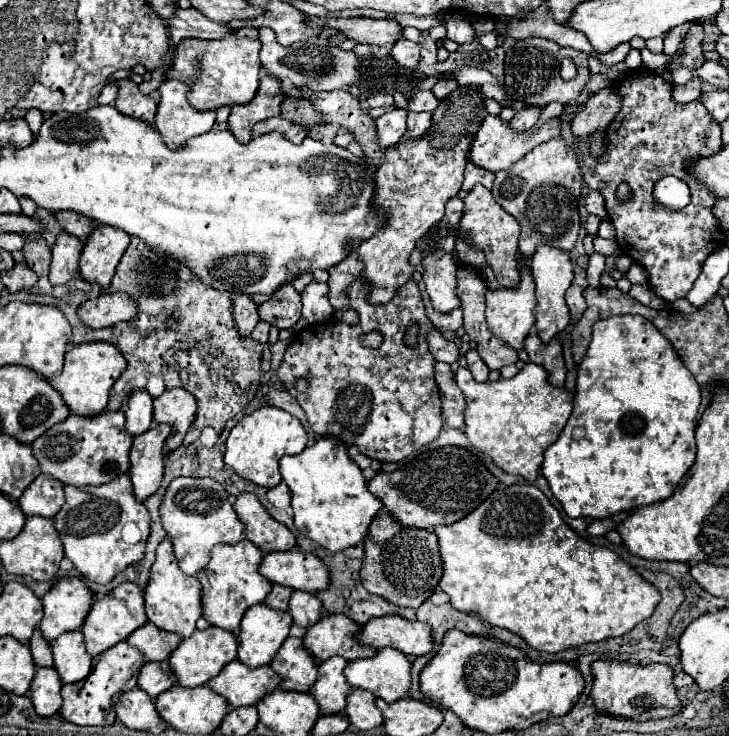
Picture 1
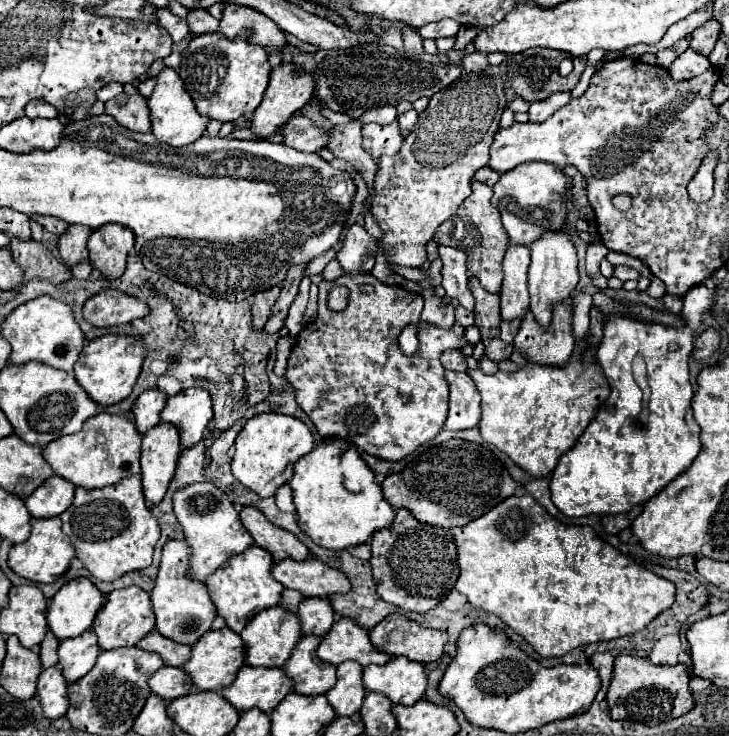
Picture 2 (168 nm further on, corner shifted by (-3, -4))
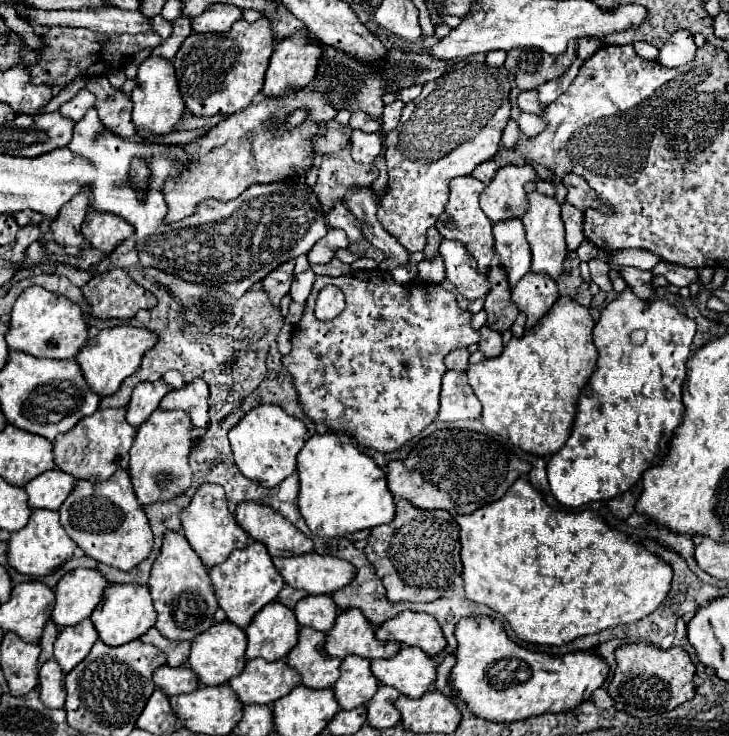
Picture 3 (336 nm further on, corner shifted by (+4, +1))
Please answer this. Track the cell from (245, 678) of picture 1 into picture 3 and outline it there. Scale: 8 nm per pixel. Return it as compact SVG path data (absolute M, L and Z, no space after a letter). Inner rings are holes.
M255 658L255 660L249 660L245 664L245 670L243 670L241 676L235 676L235 678L229 680L229 686L231 686L231 690L237 694L237 698L243 704L271 704L277 698L289 694L291 688L295 688L299 682L301 682L299 680L299 672L289 668L285 664L285 660L267 662L263 658Z

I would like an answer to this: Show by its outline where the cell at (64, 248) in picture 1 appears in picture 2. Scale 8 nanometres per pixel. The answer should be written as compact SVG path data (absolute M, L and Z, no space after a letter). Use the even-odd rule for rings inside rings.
M70 225L66 229L66 233L60 237L58 249L60 249L60 257L66 263L66 267L74 267L74 265L78 265L78 263L88 259L86 241L88 241L90 233L92 233L90 227Z

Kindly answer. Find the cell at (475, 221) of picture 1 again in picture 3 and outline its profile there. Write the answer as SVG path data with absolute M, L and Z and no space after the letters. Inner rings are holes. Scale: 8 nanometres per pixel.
M457 176L451 182L451 196L449 202L445 204L445 212L439 216L435 228L443 238L449 240L459 240L467 246L467 250L475 256L477 268L479 270L489 270L493 260L495 260L495 250L493 250L493 234L491 234L491 220L485 216L485 212L479 206L479 194L483 192L485 184L473 176Z

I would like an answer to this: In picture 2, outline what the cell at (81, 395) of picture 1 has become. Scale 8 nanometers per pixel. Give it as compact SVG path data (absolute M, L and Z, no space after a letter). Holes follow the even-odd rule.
M102 335L92 341L86 341L84 351L74 365L74 375L84 387L84 391L88 391L90 399L94 399L100 407L108 407L120 403L130 395L146 357L148 355L142 339L132 335Z

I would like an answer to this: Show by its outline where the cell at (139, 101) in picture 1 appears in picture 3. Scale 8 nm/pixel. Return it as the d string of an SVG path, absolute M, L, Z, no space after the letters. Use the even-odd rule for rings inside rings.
M105 76L89 78L85 88L95 94L95 108L101 122L111 132L123 138L131 138L135 134L135 126L131 120L131 98L125 92L113 88Z

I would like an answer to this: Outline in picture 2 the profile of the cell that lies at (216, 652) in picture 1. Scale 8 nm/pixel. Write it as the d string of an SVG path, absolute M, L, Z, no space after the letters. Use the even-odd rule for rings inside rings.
M224 627L220 631L210 631L208 635L202 635L192 645L192 659L184 665L184 671L192 677L196 691L220 691L236 679L236 673L240 671L244 661L246 655L242 637L234 633L230 627Z

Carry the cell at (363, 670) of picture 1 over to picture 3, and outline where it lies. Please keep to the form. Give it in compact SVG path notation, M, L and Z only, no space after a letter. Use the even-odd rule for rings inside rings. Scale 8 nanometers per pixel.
M405 646L397 656L371 660L373 676L407 698L421 698L435 680L435 662L421 650Z

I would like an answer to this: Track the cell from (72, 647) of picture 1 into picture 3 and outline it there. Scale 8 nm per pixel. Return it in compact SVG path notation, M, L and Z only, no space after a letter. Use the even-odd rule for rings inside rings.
M89 618L77 626L63 628L59 632L55 640L55 660L59 662L65 674L69 674L89 654L97 638L97 630L93 628Z

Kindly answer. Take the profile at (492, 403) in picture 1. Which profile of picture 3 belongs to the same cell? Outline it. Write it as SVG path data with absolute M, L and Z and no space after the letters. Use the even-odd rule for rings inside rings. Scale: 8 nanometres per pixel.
M569 296L559 298L549 314L523 338L513 338L497 358L481 360L479 364L469 364L467 380L479 402L483 404L481 424L503 438L509 438L513 446L533 454L533 456L551 456L559 450L561 444L567 442L571 434L571 426L577 414L577 402L583 386L595 372L597 366L597 348L593 344L593 318L589 308L571 300Z

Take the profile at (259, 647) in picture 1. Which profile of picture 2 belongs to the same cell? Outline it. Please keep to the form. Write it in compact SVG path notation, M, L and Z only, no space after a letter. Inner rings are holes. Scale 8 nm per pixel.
M280 605L272 609L264 609L242 631L242 639L246 645L246 661L252 667L284 667L284 663L292 655L292 649L300 637L302 633L300 633L298 615L284 611Z

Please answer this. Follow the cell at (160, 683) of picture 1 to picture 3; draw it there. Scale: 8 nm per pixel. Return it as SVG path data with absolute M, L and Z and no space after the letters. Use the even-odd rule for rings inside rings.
M161 666L153 672L153 682L159 690L165 690L167 696L187 694L187 692L193 692L199 686L197 676L187 666L179 666L179 668Z

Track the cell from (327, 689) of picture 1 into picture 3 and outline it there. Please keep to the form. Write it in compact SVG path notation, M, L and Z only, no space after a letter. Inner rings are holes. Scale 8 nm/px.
M347 656L341 662L341 676L333 684L335 698L343 710L363 706L377 690L377 680L369 670L369 660L361 656Z

